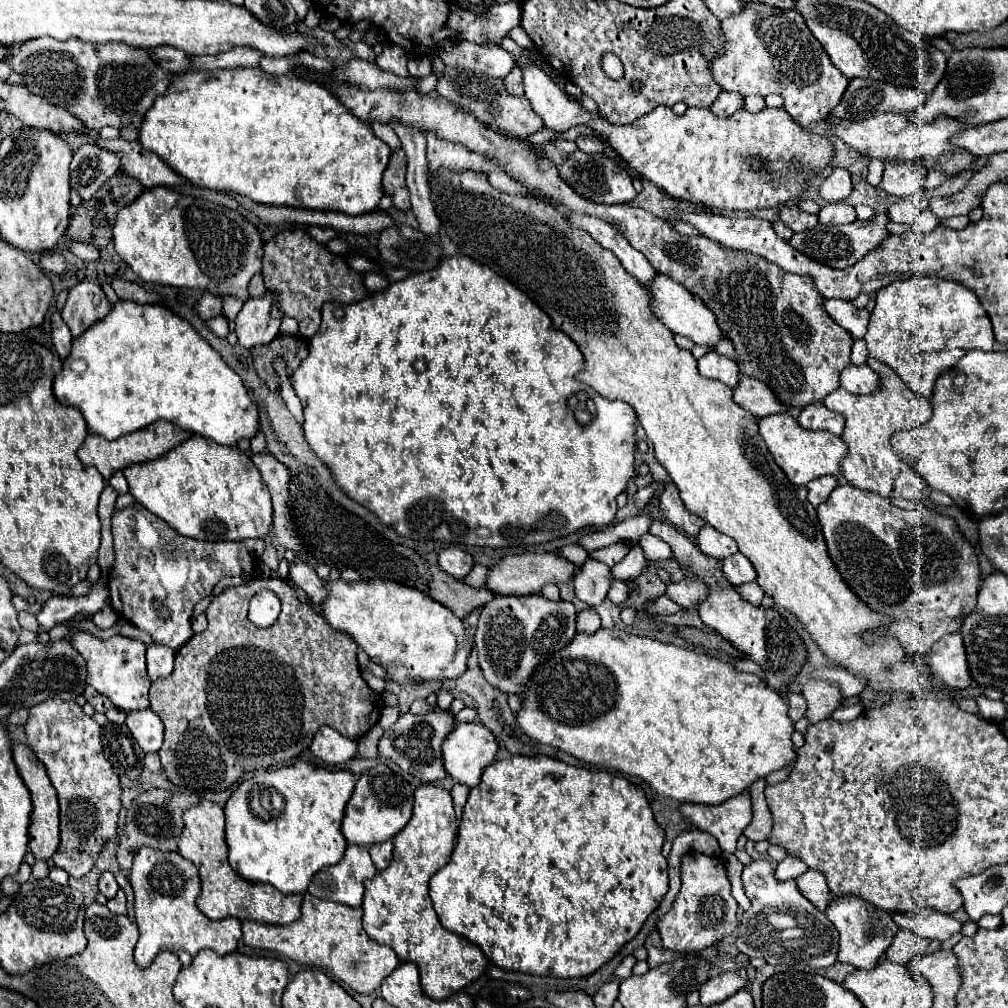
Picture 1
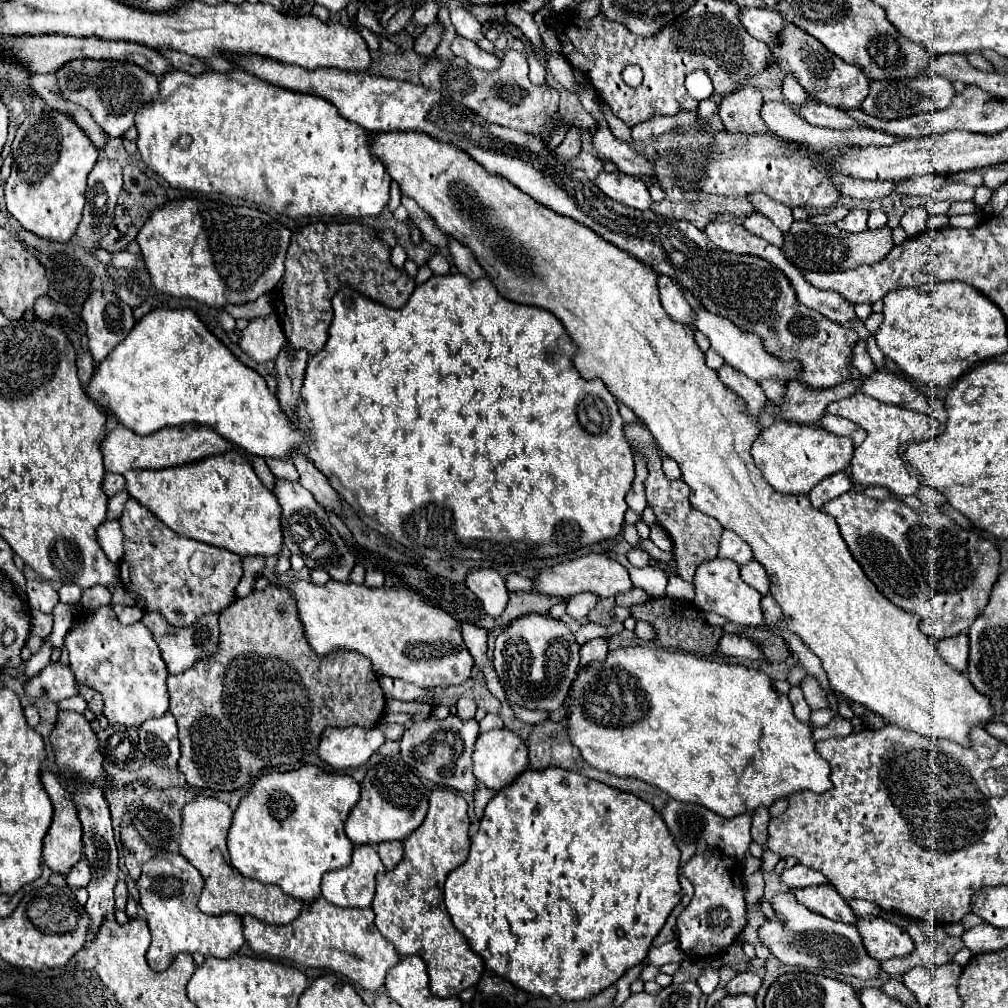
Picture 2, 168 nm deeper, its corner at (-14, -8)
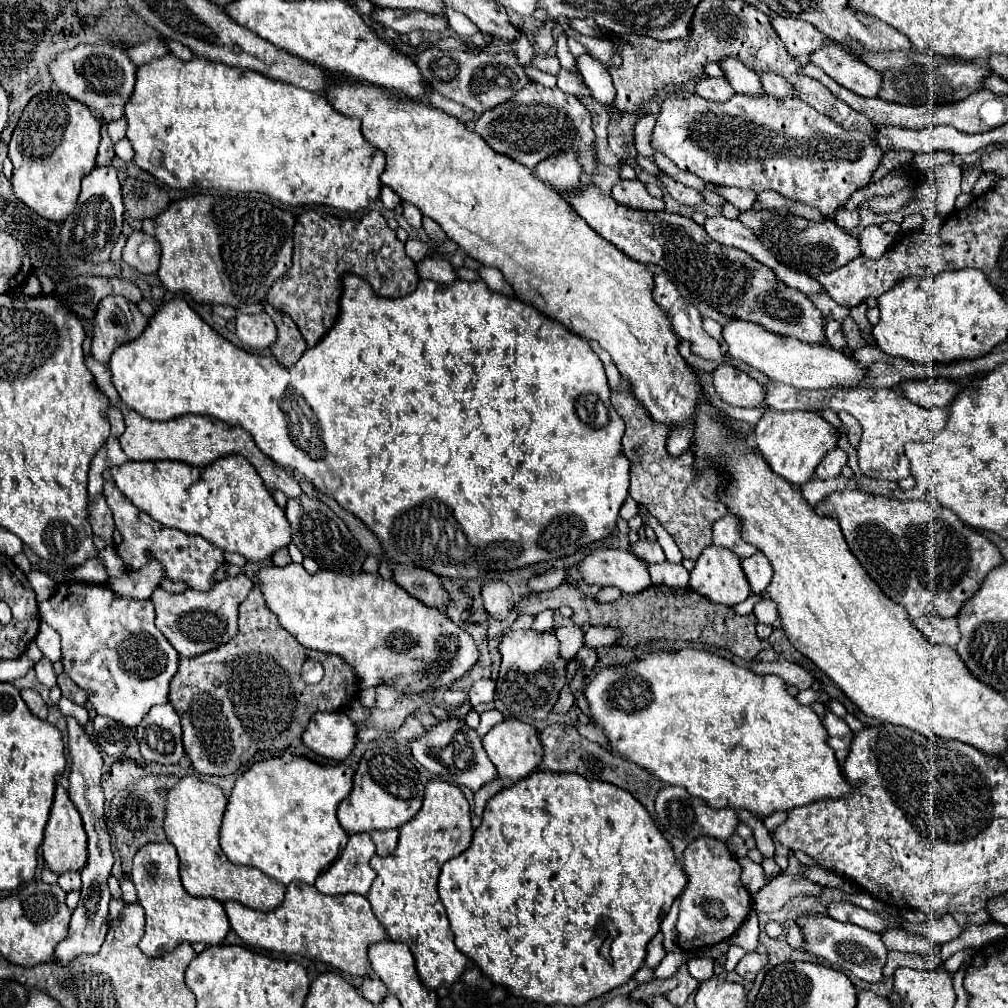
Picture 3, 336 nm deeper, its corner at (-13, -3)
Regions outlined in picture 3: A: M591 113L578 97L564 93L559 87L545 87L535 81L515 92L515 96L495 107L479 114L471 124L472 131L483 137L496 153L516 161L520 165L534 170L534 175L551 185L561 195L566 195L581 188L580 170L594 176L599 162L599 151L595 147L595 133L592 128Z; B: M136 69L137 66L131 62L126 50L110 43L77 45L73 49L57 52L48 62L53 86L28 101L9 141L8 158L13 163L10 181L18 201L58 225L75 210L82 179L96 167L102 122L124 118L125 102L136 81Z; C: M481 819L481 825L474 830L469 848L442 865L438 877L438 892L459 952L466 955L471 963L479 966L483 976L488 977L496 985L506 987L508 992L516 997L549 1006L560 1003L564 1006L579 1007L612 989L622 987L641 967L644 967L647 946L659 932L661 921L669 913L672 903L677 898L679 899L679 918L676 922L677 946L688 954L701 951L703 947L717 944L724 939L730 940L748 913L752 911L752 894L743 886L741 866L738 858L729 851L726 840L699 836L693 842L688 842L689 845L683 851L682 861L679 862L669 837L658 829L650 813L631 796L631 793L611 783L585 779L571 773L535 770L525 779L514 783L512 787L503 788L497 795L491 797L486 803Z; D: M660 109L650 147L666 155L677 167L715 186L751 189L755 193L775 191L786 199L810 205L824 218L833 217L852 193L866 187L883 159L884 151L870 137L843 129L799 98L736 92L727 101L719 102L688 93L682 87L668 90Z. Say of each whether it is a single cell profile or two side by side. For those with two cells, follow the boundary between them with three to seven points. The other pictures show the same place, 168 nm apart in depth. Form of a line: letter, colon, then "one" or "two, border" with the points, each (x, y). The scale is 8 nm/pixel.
A: two, border (534, 169), (541, 160), (568, 150), (575, 157), (580, 169)
B: two, border (53, 85), (76, 100), (81, 100), (103, 120)
C: two, border (681, 862), (687, 881), (678, 897)
D: one

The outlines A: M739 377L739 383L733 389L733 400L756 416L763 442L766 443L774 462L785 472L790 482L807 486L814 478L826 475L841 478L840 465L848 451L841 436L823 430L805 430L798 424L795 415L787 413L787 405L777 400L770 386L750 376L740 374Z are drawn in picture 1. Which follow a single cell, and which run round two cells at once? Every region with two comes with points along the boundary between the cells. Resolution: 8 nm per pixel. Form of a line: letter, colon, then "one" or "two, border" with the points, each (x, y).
A: two, border (786, 411), (766, 415), (758, 420)

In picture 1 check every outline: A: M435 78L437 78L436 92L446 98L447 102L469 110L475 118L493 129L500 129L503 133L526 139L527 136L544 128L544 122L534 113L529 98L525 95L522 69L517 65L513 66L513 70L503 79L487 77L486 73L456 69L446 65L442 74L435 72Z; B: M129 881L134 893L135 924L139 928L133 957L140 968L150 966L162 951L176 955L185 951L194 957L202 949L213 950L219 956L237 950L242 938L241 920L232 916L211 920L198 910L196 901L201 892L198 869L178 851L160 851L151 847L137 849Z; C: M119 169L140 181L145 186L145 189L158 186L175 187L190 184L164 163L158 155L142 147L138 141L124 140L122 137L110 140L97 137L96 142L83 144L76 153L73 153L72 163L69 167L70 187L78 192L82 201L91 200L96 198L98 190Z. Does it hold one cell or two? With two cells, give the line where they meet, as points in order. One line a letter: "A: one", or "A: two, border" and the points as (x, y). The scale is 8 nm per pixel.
A: two, border (503, 78), (504, 87), (508, 92), (524, 95)
B: one
C: two, border (94, 143), (111, 151), (119, 159), (120, 168)

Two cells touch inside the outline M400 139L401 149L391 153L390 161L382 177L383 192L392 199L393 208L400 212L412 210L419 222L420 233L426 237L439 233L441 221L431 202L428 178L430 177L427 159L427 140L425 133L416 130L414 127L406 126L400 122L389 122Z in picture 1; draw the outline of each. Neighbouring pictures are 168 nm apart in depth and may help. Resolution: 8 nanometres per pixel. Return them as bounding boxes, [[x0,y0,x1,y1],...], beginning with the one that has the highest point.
[[389,122,441,237],[382,149,411,212]]

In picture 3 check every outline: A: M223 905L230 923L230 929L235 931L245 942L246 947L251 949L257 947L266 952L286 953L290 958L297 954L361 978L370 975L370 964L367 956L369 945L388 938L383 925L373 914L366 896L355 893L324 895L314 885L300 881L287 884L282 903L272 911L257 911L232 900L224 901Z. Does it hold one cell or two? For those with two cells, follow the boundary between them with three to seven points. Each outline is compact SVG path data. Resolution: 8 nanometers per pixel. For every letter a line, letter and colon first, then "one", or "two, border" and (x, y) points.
A: one

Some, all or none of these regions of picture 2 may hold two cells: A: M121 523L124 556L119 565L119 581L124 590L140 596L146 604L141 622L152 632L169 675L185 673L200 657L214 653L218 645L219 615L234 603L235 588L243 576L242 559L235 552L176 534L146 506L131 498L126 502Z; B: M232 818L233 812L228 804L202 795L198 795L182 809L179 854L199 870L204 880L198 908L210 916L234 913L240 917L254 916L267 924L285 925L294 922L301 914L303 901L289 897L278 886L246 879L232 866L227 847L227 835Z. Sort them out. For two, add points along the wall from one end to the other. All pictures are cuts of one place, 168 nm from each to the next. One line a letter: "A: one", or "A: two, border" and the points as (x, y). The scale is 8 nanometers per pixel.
A: two, border (145, 613), (157, 612), (174, 628), (191, 625), (205, 613), (219, 614)
B: one

